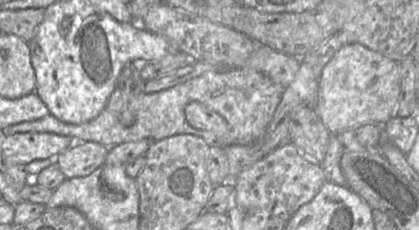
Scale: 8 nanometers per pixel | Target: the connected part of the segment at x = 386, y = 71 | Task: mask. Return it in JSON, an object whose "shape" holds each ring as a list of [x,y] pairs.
{"shape":[[[351,43],[341,47],[323,68],[318,87],[315,112],[331,134],[355,130],[368,124],[383,126],[396,113],[400,94],[398,62],[389,59],[361,44]]]}

